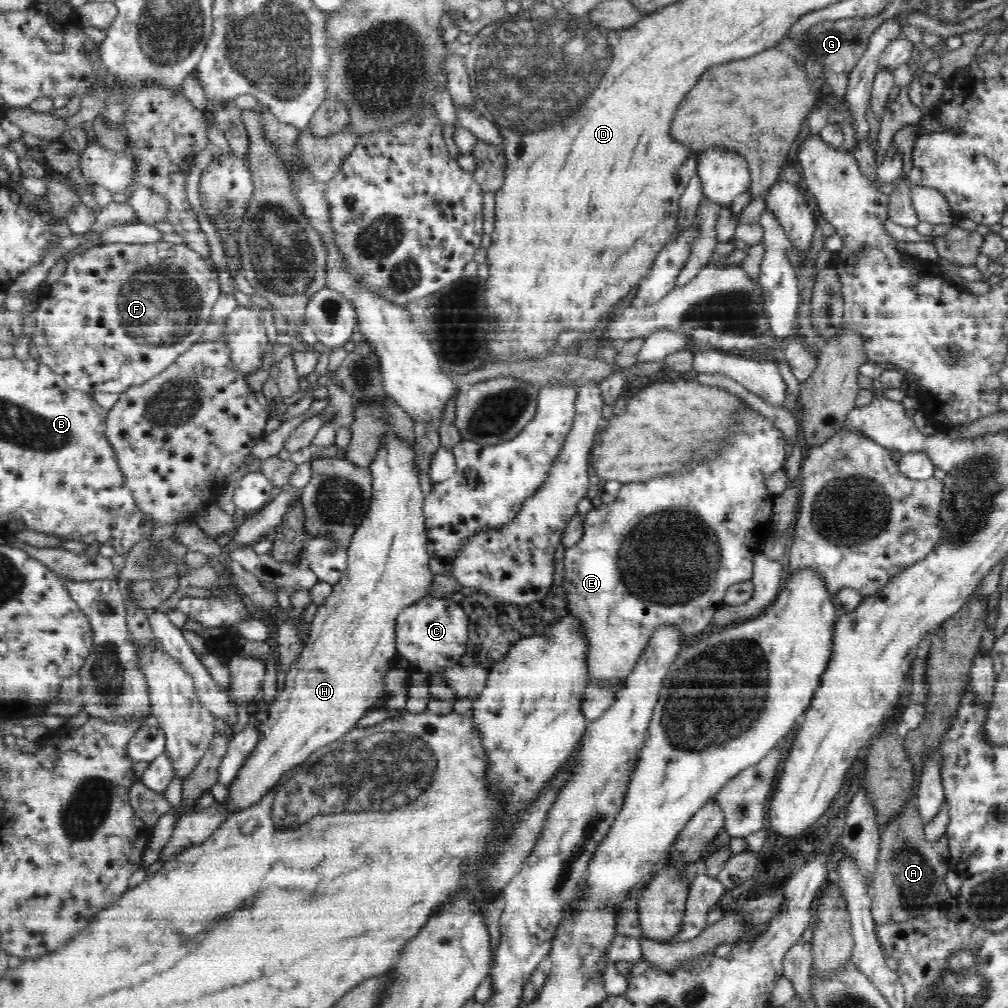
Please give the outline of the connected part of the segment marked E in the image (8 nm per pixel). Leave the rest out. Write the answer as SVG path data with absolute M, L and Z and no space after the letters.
M762 415L762 422L758 426L754 426L754 430L750 430L750 438L742 438L742 442L738 442L738 446L734 446L734 450L730 450L730 455L722 458L722 462L718 462L718 466L706 466L706 470L698 470L698 474L694 474L694 478L680 478L680 476L686 476L686 473L671 474L670 477L666 477L678 478L678 482L622 484L620 492L616 496L616 501L608 504L602 503L596 507L596 510L592 509L592 512L584 520L584 531L581 539L575 545L566 549L564 582L562 582L562 588L566 593L567 610L573 618L577 618L578 625L581 625L583 638L586 640L586 645L589 646L585 662L590 681L592 678L597 680L602 689L614 688L617 694L625 686L626 678L634 670L636 662L640 660L640 656L644 654L648 642L660 626L676 626L682 634L682 642L688 642L696 634L705 632L704 628L711 624L711 620L718 610L720 602L723 602L730 584L737 585L740 582L751 580L753 576L753 558L761 552L770 536L770 532L774 530L772 516L773 501L776 496L766 489L766 478L772 473L788 467L789 454L790 447L786 444L783 434L776 429L772 421Z

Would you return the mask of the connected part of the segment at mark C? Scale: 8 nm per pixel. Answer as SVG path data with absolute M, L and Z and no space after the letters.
M428 596L398 614L394 632L395 654L410 661L409 674L413 672L438 674L440 668L458 665L462 656L466 654L469 623L469 615L459 603Z

